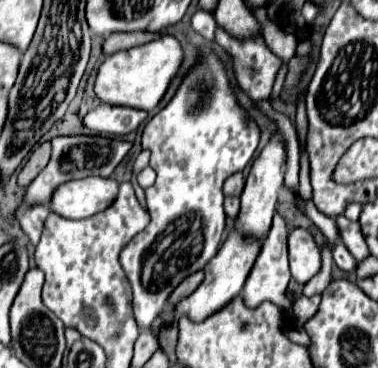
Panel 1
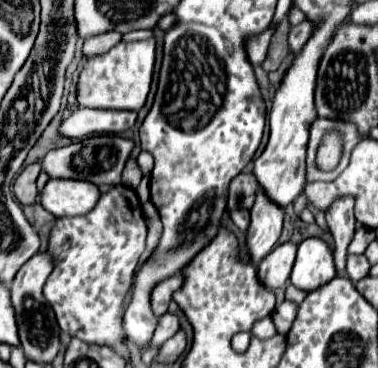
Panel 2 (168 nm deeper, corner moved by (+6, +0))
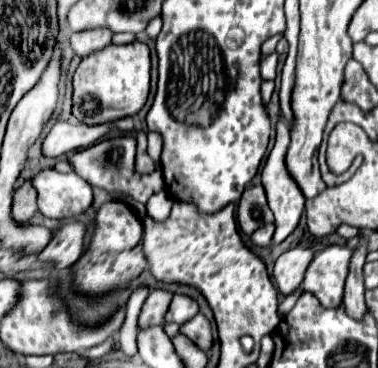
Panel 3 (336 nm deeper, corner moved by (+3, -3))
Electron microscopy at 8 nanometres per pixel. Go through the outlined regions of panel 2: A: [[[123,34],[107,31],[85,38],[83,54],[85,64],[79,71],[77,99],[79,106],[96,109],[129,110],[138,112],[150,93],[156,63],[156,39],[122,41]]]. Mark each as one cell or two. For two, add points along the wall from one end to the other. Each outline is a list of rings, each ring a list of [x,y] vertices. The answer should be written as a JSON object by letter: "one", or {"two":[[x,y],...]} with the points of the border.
{"A":{"two":[[121,41],[105,52],[86,59]]}}

